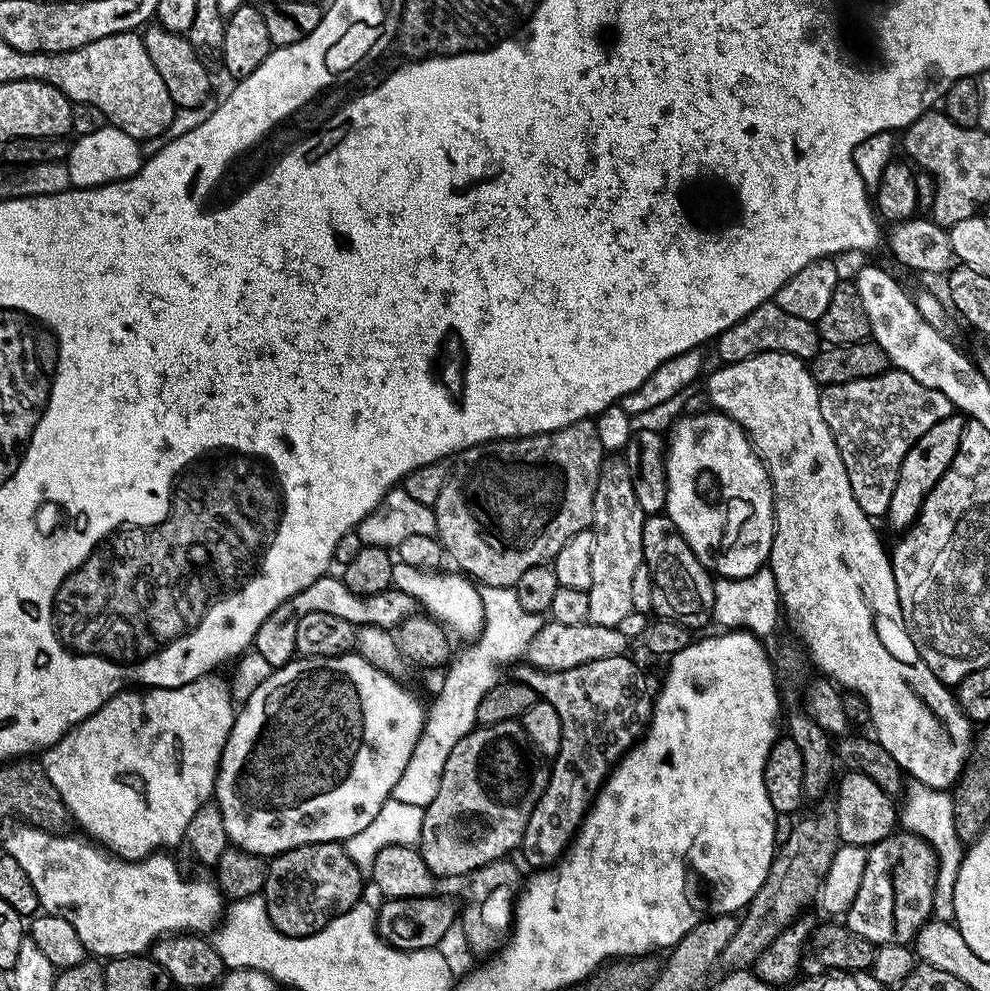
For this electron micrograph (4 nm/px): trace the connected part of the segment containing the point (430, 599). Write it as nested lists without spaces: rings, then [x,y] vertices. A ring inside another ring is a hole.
[[[404,566],[393,571],[392,587],[408,592],[416,600],[417,605],[433,620],[443,625],[453,637],[461,636],[468,642],[475,641],[480,631],[484,629],[484,607],[480,588],[467,575],[459,571],[444,571],[428,571],[418,569],[417,566]]]

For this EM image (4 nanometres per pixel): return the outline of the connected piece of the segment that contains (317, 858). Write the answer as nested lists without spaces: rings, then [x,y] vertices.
[[[340,842],[303,844],[281,852],[279,856],[271,857],[268,860],[268,873],[262,893],[270,922],[287,936],[309,936],[322,930],[334,917],[361,903],[360,891],[364,888],[364,880],[360,876],[363,876],[362,869],[350,858],[347,847]]]

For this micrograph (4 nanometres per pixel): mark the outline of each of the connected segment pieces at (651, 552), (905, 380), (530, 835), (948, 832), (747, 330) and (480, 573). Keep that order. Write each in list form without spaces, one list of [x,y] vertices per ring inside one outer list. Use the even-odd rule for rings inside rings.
[[[648,514],[644,518],[642,538],[644,563],[648,565],[652,579],[652,612],[657,617],[673,620],[693,630],[709,623],[714,606],[714,580],[694,550],[690,550],[680,537],[678,526],[674,526],[667,514]]]
[[[889,370],[865,380],[829,384],[821,391],[820,409],[834,442],[840,448],[850,478],[850,490],[854,490],[860,509],[873,518],[887,513],[902,458],[910,446],[914,446],[914,442],[918,442],[934,422],[954,412],[946,394],[922,386],[910,378],[910,374],[899,370]]]
[[[629,655],[618,658],[602,658],[595,662],[586,662],[580,666],[564,671],[542,671],[536,668],[536,676],[540,676],[540,684],[528,684],[536,692],[537,697],[552,704],[561,722],[561,745],[550,764],[548,785],[542,798],[534,806],[530,814],[530,822],[526,822],[522,853],[529,869],[539,870],[555,865],[568,850],[572,838],[580,828],[584,815],[592,807],[593,800],[600,792],[608,775],[616,767],[617,760],[644,735],[648,722],[652,718],[654,696],[648,693],[648,680],[639,666],[629,659]]]
[[[912,782],[907,785],[902,800],[905,800],[905,804],[902,804],[899,809],[898,820],[903,831],[912,832],[918,838],[922,838],[927,842],[929,848],[934,850],[938,862],[936,885],[934,886],[934,902],[932,903],[935,919],[949,922],[955,921],[954,882],[958,882],[958,870],[962,866],[966,844],[965,841],[958,838],[956,833],[952,797],[947,791]]]
[[[769,302],[758,306],[753,312],[746,314],[746,318],[716,337],[714,347],[724,364],[737,364],[759,352],[785,352],[794,354],[802,361],[811,362],[822,351],[822,341],[819,327],[813,321],[797,318],[795,314],[786,314],[782,306]]]
[[[595,419],[579,420],[565,428],[553,432],[540,432],[536,436],[518,436],[515,440],[490,440],[486,444],[476,444],[465,448],[451,461],[450,471],[446,478],[446,486],[442,486],[442,494],[438,494],[438,502],[434,506],[436,514],[436,539],[439,540],[447,559],[453,560],[461,573],[467,574],[477,585],[485,588],[515,588],[518,578],[530,570],[530,566],[538,566],[555,561],[558,550],[574,534],[587,532],[592,528],[592,511],[594,510],[594,494],[598,486],[600,467],[604,465],[606,453],[602,446],[602,438],[598,438],[598,426]]]

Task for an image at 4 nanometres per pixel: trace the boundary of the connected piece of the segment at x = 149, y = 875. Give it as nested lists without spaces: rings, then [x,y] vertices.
[[[27,826],[13,828],[16,829],[4,840],[3,851],[13,856],[22,865],[22,870],[30,874],[41,909],[47,915],[66,918],[66,922],[74,926],[78,938],[82,938],[85,953],[93,957],[138,956],[147,953],[162,936],[208,934],[222,919],[226,900],[220,895],[219,888],[211,879],[191,880],[183,876],[172,854],[153,854],[139,862],[121,860],[87,839],[79,840],[69,834],[53,834]]]

